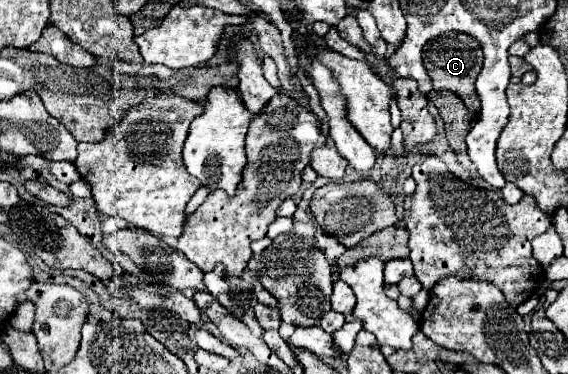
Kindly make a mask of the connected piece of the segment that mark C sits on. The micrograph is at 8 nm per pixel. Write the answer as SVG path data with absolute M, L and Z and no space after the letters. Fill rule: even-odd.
M451 32L451 34L443 34L439 38L433 38L423 52L423 64L427 68L427 74L433 80L433 88L435 90L451 90L457 96L461 96L461 100L465 102L465 106L471 112L479 112L481 104L479 104L479 96L475 92L475 80L481 72L483 66L483 50L479 46L479 42L463 32Z

